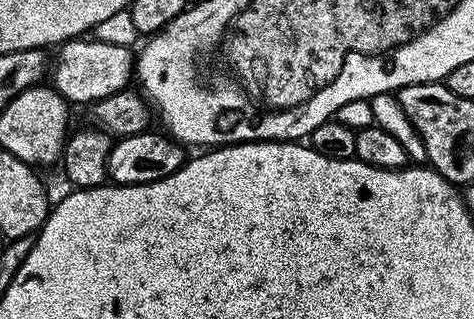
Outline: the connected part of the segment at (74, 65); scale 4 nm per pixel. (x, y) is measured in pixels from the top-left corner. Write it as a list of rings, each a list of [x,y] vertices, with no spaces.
[[[74,39],[60,46],[57,70],[52,70],[51,85],[66,101],[88,106],[120,94],[135,73],[135,53],[128,45],[112,45],[96,39]]]

